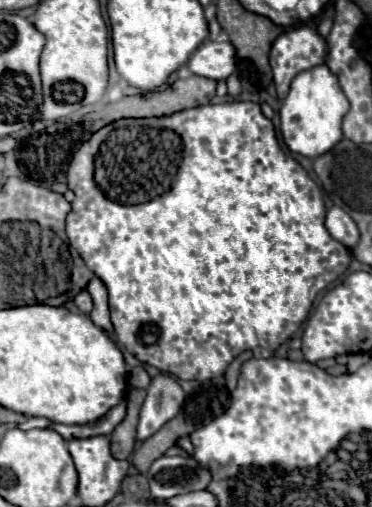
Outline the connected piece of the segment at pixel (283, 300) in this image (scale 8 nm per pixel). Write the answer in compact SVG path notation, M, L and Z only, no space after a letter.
M222 102L206 104L162 118L124 118L94 132L88 142L72 156L68 166L68 186L76 194L72 210L66 218L66 234L70 246L78 250L86 266L106 284L110 296L110 318L116 330L116 340L126 346L140 362L146 362L180 380L212 380L224 374L226 366L244 350L256 346L278 350L306 320L314 298L320 290L342 276L352 260L350 250L334 240L324 228L324 202L316 182L306 170L286 156L276 140L272 122L260 112L256 102Z

